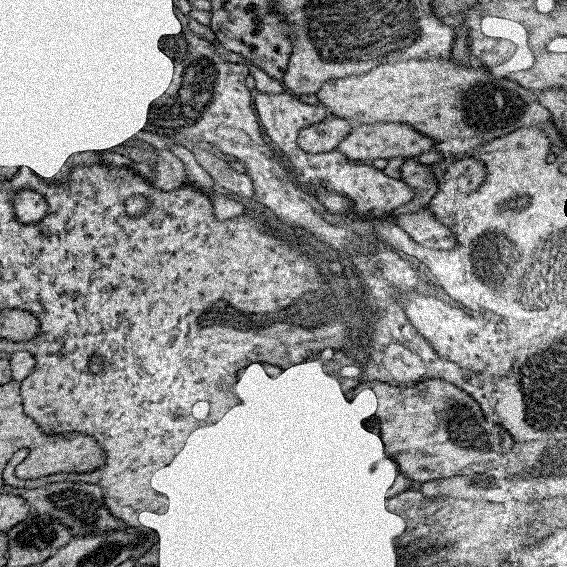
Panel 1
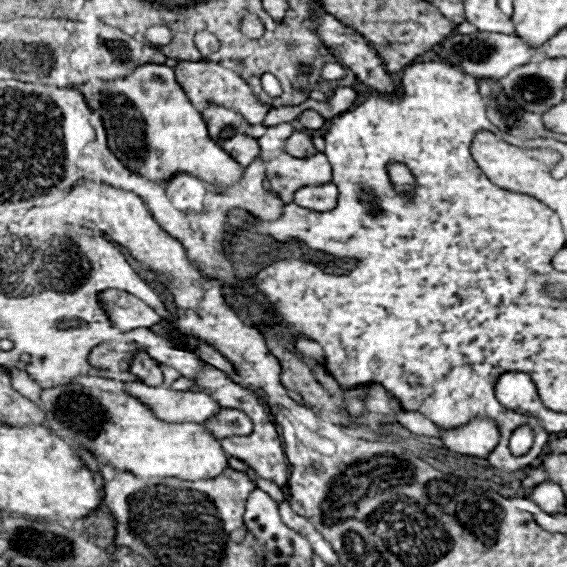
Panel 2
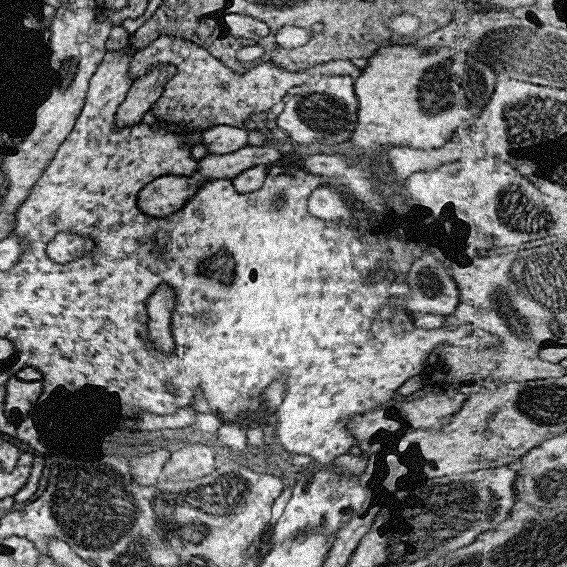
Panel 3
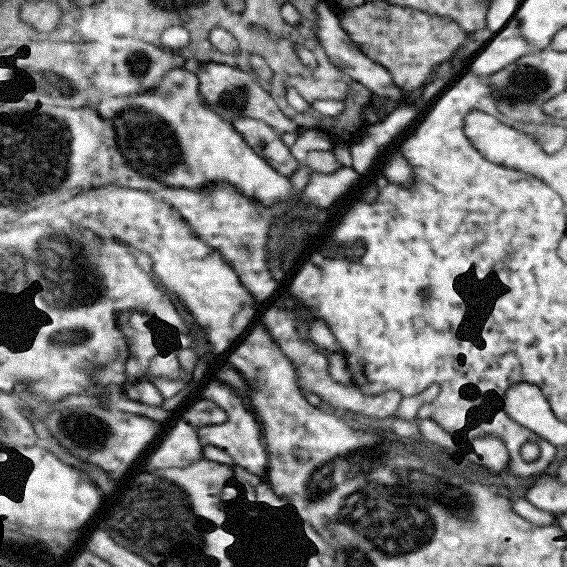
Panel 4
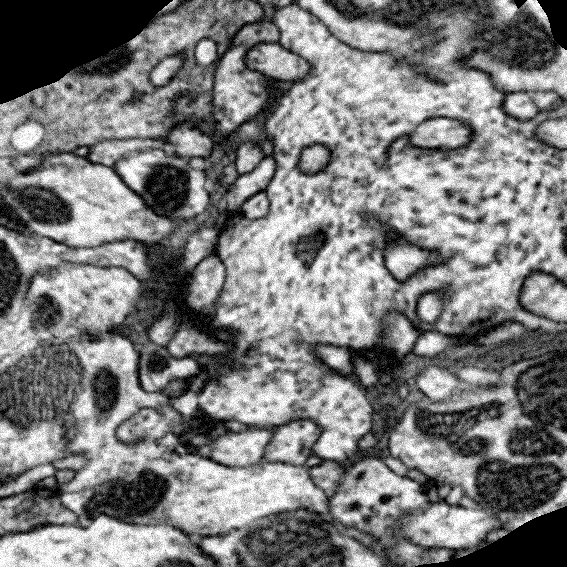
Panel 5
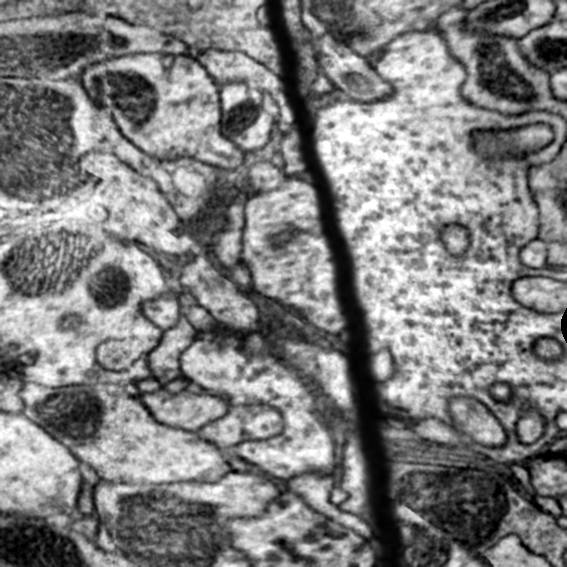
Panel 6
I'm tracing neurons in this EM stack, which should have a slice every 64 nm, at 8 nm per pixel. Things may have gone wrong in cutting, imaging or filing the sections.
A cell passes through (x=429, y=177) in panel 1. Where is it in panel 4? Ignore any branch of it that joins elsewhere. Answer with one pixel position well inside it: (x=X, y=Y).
(x=143, y=392)

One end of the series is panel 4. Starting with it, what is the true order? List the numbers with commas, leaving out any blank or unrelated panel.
4, 2, 1, 6, 5, 3

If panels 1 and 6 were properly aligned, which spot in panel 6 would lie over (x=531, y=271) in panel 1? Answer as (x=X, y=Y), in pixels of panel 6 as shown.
(x=73, y=264)

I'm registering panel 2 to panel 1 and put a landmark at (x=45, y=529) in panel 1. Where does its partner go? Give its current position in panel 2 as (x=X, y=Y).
(x=531, y=89)

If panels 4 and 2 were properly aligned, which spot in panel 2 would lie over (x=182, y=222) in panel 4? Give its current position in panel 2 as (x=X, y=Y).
(x=153, y=218)

